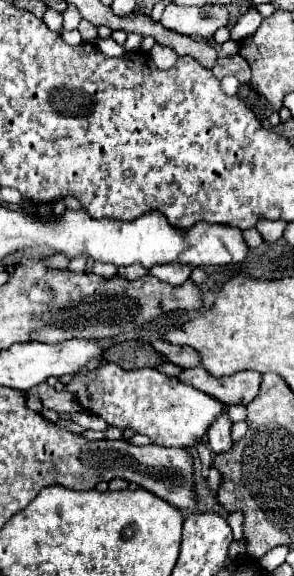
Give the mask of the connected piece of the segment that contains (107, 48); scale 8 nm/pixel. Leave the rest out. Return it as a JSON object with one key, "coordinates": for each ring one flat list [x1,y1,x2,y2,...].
{"coordinates":[[110,37,110,39,100,39,100,41,96,43,96,47,98,47,104,55,108,55,108,57,118,57,118,55,124,53,124,47,118,45,112,37]]}

